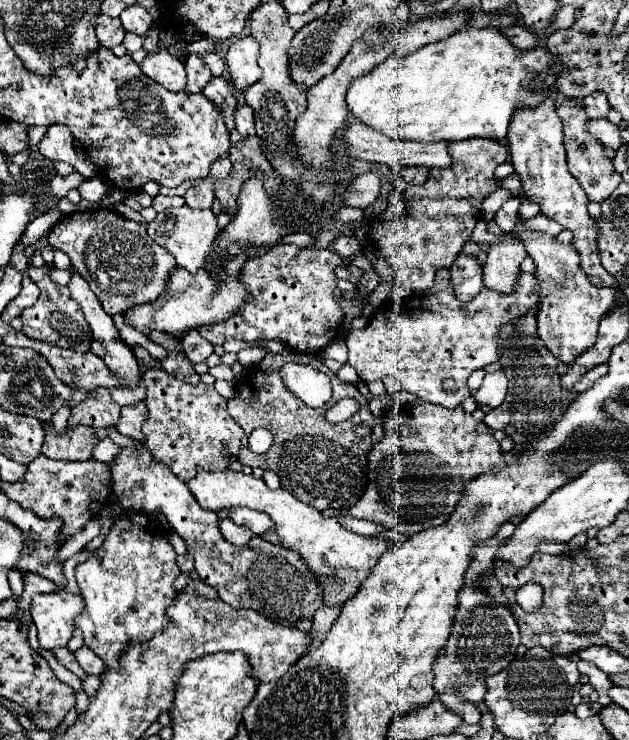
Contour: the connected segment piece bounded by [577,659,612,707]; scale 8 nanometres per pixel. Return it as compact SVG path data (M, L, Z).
M579 659L577 661L577 667L580 673L584 673L584 675L590 677L590 683L592 683L592 687L594 687L596 693L598 693L598 703L600 703L602 707L608 707L608 705L612 703L610 697L606 695L608 689L612 687L610 679L608 679L608 677L606 677L606 675L604 675L593 663Z

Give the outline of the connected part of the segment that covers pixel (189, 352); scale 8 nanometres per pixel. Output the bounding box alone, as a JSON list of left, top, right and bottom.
[182,329,214,365]

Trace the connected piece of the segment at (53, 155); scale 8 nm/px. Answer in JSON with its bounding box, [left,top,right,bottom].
[38,125,78,165]

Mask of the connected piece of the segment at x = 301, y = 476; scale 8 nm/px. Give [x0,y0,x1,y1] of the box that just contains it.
[228,351,384,511]

